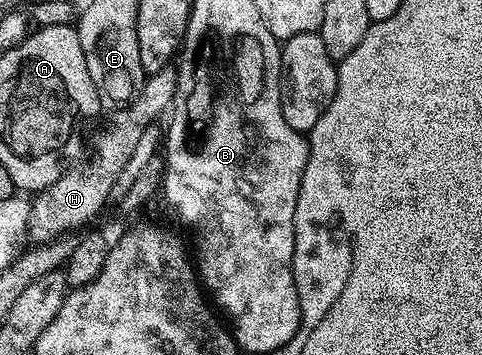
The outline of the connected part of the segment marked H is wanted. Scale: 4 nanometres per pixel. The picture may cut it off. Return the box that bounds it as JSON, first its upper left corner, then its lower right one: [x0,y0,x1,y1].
[28,68,178,243]

